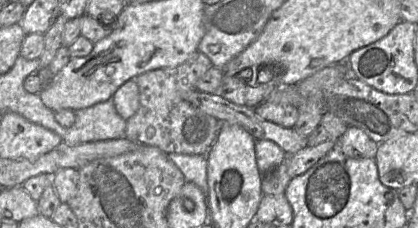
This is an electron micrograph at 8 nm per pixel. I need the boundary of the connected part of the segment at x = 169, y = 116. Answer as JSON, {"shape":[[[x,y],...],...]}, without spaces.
{"shape":[[[195,51],[185,62],[178,66],[154,69],[133,78],[139,88],[139,107],[135,114],[125,121],[124,137],[140,144],[155,146],[167,154],[206,156],[215,143],[223,123],[193,106],[189,102],[189,94],[198,91],[196,89],[197,81],[212,66],[212,62],[205,54]]]}

